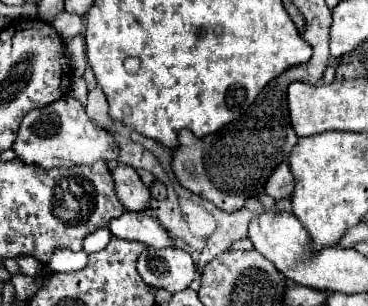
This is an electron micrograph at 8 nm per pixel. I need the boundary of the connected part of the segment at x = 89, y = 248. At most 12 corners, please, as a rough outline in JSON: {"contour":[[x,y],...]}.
{"contour":[[107,227],[91,233],[83,241],[87,253],[103,249],[111,241]]}

